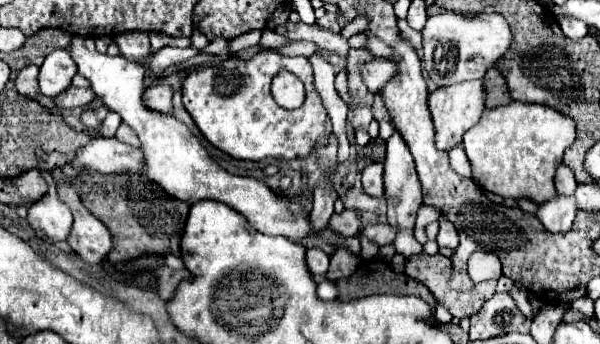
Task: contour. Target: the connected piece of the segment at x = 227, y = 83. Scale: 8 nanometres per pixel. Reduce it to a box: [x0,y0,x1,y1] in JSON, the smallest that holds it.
[183,49,327,161]

